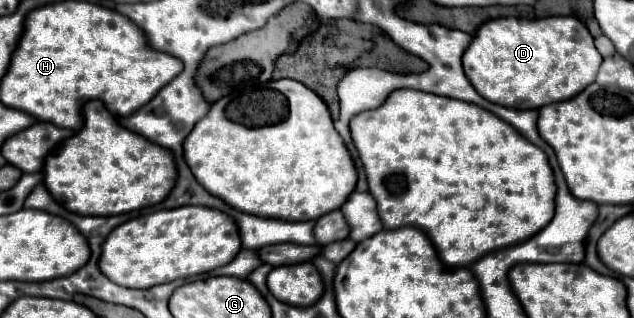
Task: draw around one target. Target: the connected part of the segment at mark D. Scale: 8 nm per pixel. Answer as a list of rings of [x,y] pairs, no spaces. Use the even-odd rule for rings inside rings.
[[[575,16],[489,20],[463,54],[463,68],[473,88],[485,100],[507,108],[541,108],[569,100],[595,82],[601,62],[593,36]]]

